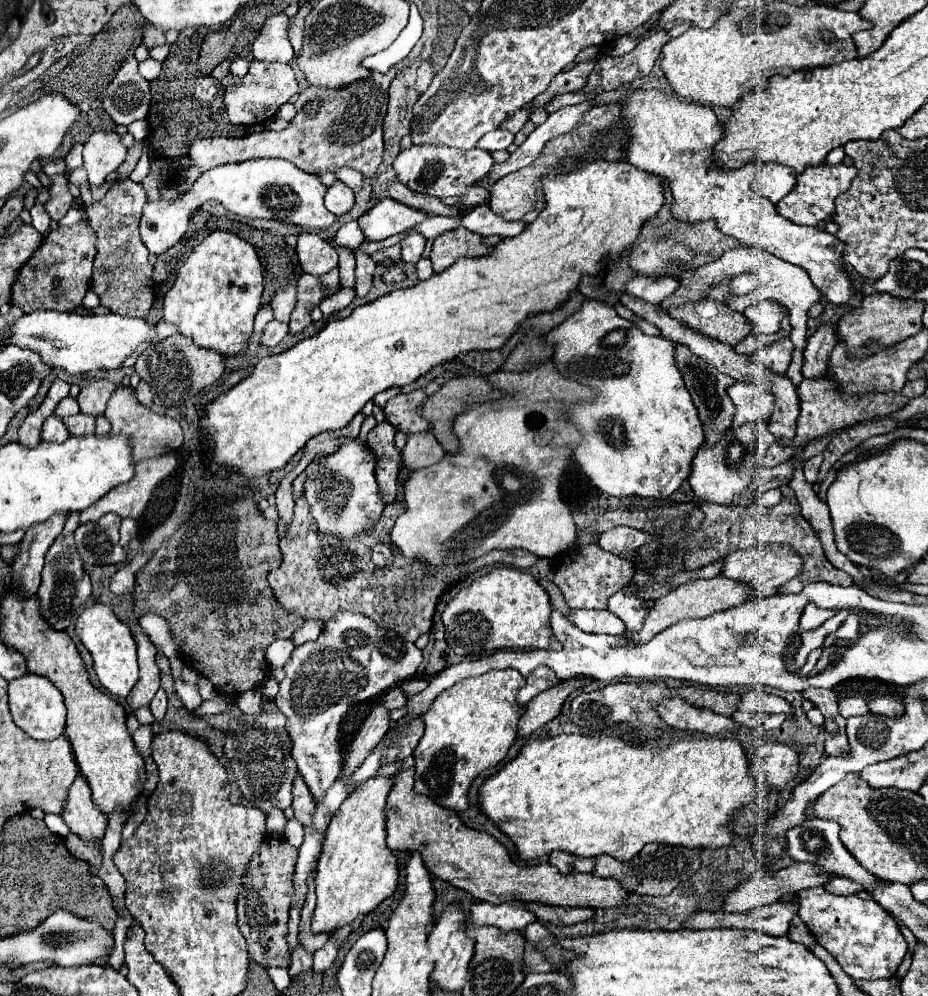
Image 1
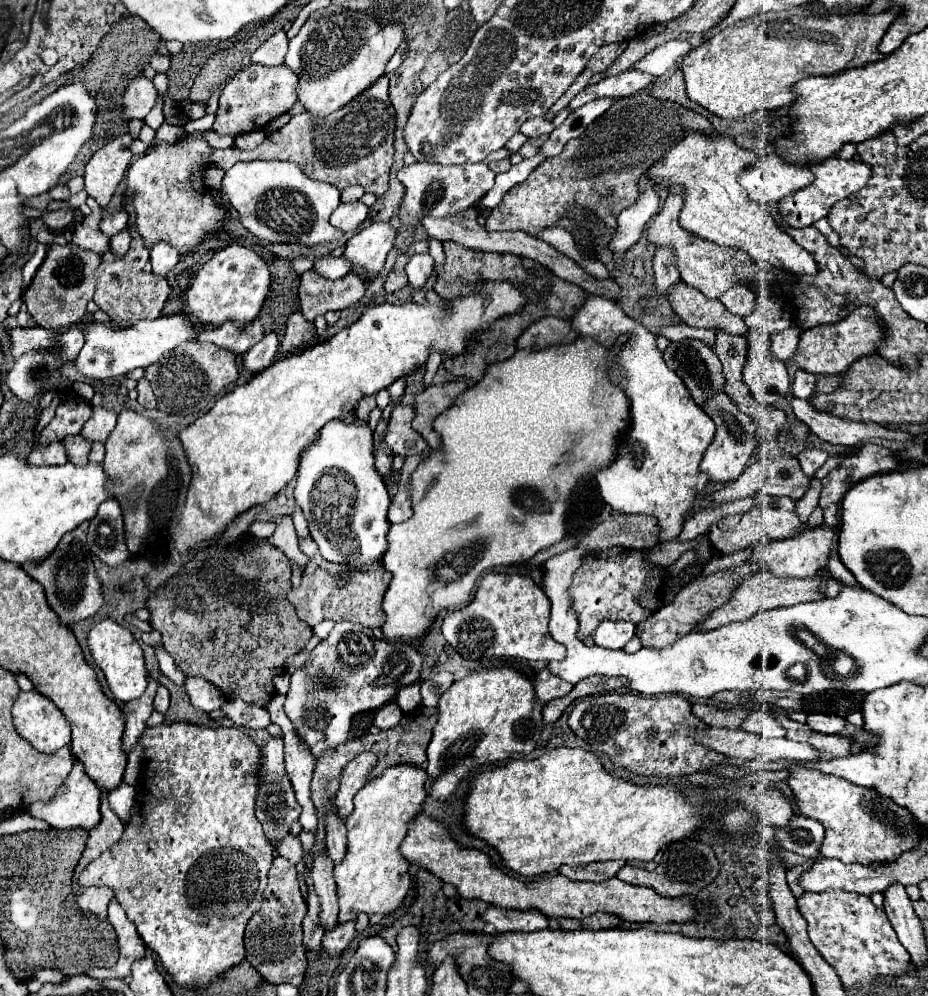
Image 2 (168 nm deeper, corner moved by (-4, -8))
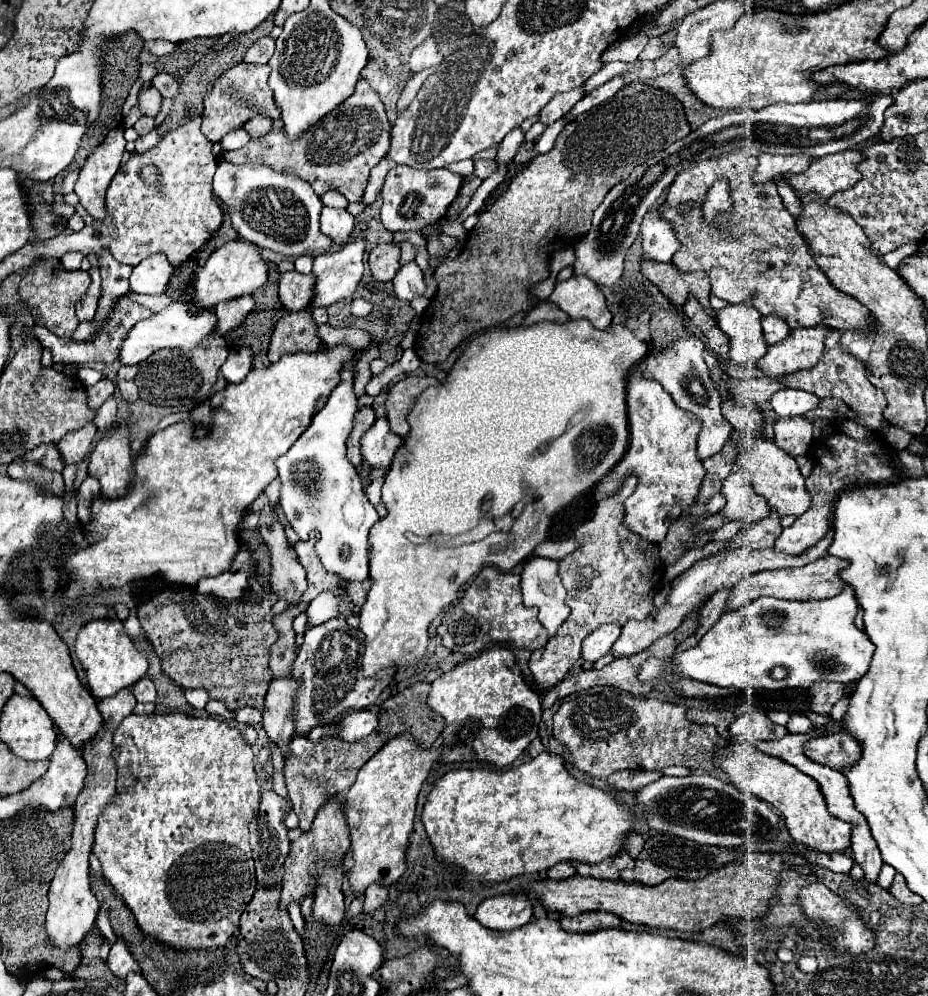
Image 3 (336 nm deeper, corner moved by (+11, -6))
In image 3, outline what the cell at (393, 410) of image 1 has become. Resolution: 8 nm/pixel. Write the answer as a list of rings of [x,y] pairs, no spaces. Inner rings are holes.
[[[383,416],[383,418],[377,418],[373,428],[369,428],[363,434],[361,454],[363,454],[363,460],[369,462],[371,466],[387,468],[401,446],[403,446],[403,438],[395,436],[389,430],[389,420]]]

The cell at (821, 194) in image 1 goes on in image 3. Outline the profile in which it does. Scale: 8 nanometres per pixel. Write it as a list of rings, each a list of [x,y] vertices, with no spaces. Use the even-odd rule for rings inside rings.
[[[843,150],[831,156],[813,158],[811,166],[801,174],[785,174],[797,196],[805,196],[807,192],[815,192],[817,198],[825,200],[835,192],[849,190],[855,182],[861,180],[857,172],[857,164],[863,160],[859,150]]]

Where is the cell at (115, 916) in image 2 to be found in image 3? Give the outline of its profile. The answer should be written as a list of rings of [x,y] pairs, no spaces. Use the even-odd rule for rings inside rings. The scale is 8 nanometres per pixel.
[[[117,936],[115,944],[109,950],[109,958],[107,958],[107,966],[109,970],[119,976],[125,978],[127,972],[139,972],[139,964],[137,960],[129,954],[129,948],[125,946],[125,940],[121,936]]]

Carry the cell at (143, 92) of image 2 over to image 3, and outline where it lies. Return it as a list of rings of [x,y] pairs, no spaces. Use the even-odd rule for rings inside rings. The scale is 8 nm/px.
[[[145,88],[139,92],[137,96],[137,108],[141,110],[141,114],[145,116],[157,116],[161,110],[161,94],[155,88]]]

